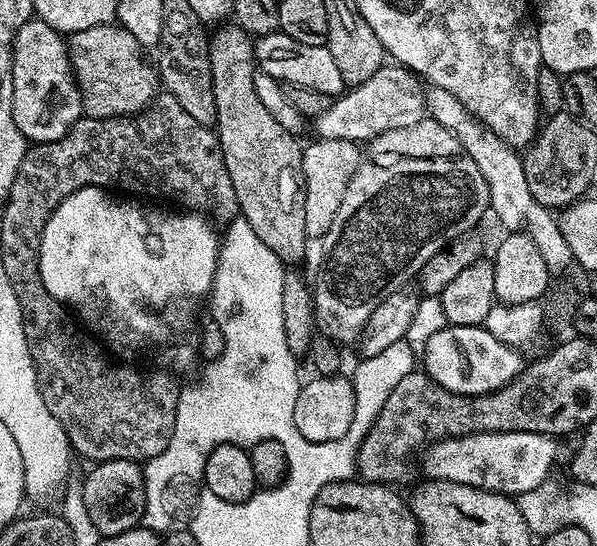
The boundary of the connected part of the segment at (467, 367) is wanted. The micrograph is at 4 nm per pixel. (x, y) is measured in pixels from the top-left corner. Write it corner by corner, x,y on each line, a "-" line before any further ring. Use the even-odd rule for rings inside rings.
452,324
437,330
428,338
427,344
421,349
421,368
429,378
433,378
433,382
437,382
437,386
445,386
445,390
449,390
453,394
480,396
501,390
501,386
516,380
525,367
523,354
520,349
512,348
510,344
501,342
493,334
489,334
486,328
478,324
473,326

